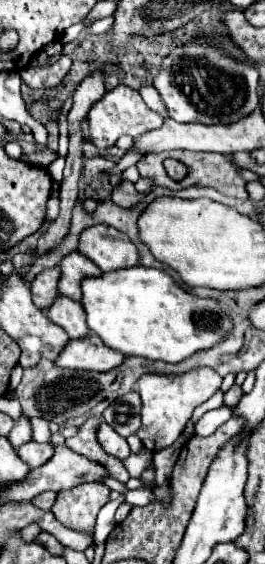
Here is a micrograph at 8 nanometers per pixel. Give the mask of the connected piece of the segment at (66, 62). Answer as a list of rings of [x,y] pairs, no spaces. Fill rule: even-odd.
[[[60,55],[60,59],[50,67],[28,65],[28,69],[22,69],[20,75],[22,75],[22,81],[32,89],[52,87],[52,85],[56,85],[56,83],[60,83],[64,79],[70,65],[72,65],[72,59],[68,55]]]

